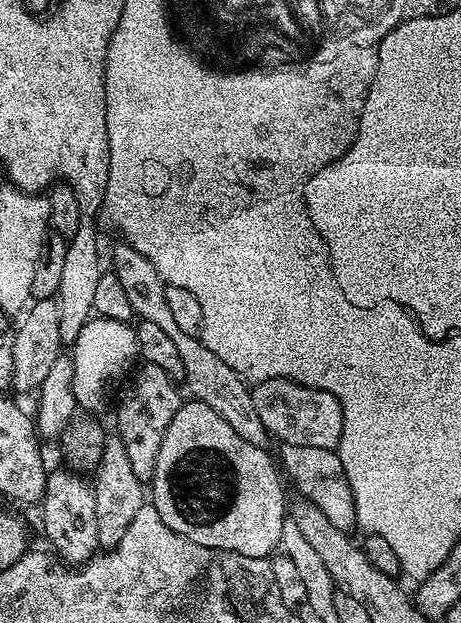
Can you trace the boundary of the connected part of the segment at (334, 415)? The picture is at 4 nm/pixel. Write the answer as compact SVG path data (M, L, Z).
M270 378L252 389L253 408L261 416L268 435L280 438L288 446L308 446L335 450L343 439L343 409L333 396L312 386L303 386L292 378Z

